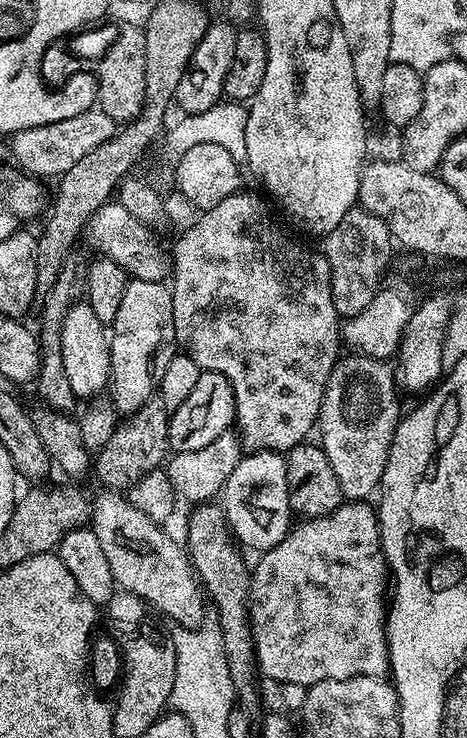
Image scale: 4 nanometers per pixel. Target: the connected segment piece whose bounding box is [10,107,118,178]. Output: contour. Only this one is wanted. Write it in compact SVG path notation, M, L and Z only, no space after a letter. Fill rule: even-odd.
M99 107L91 108L88 112L77 114L74 118L62 118L62 122L50 122L46 126L34 126L21 132L14 132L10 137L12 156L15 167L21 173L37 178L53 176L59 178L70 166L74 166L90 150L102 146L118 131L117 121L101 112Z

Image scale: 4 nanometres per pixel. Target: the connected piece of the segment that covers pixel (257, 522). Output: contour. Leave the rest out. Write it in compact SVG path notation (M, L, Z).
M248 452L241 455L238 466L234 466L230 478L226 478L218 503L224 509L224 517L233 537L245 549L253 548L256 554L263 554L278 546L294 524L285 457L278 452Z

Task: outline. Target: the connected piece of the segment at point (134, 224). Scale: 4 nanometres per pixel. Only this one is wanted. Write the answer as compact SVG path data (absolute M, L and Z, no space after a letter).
M118 202L103 204L97 212L92 215L86 227L86 240L88 244L102 256L109 256L129 277L142 282L164 282L170 276L170 256L163 246L156 241L157 233L147 228L126 206Z

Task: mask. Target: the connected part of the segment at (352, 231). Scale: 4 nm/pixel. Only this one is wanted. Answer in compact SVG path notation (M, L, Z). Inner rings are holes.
M357 206L350 209L346 218L342 218L334 230L326 233L323 240L324 257L332 267L330 286L336 312L342 318L354 317L370 306L385 283L384 271L392 260L392 248L394 249L392 233L382 218Z

